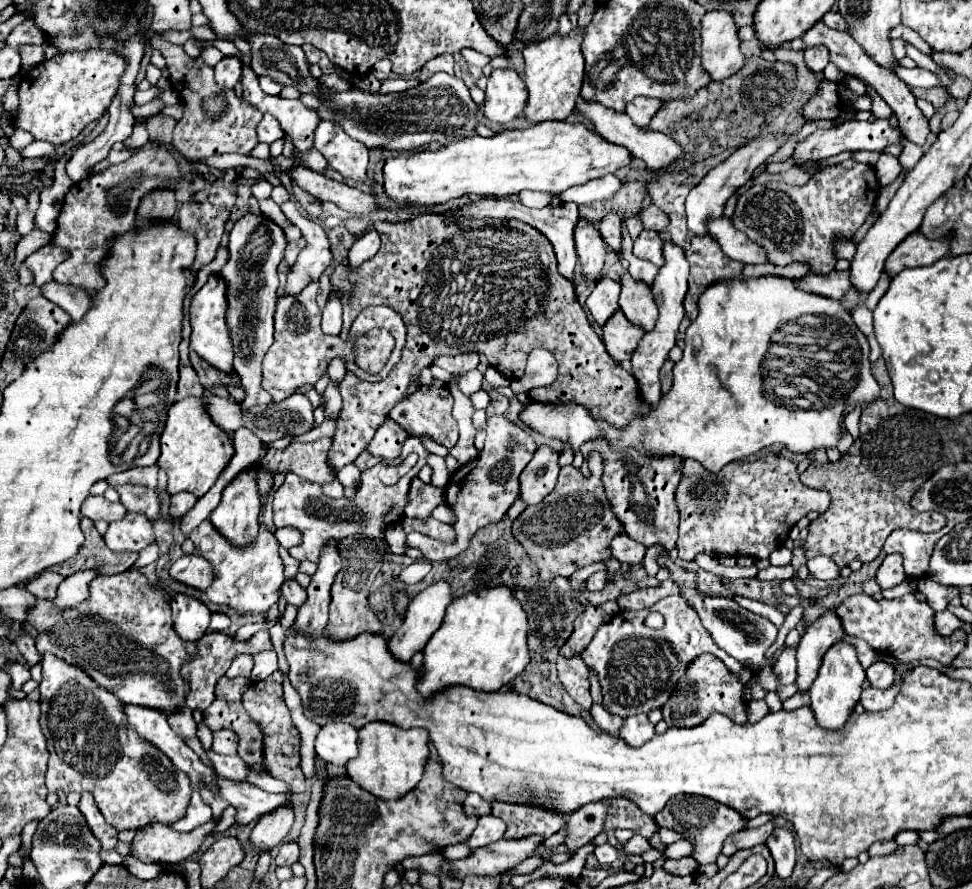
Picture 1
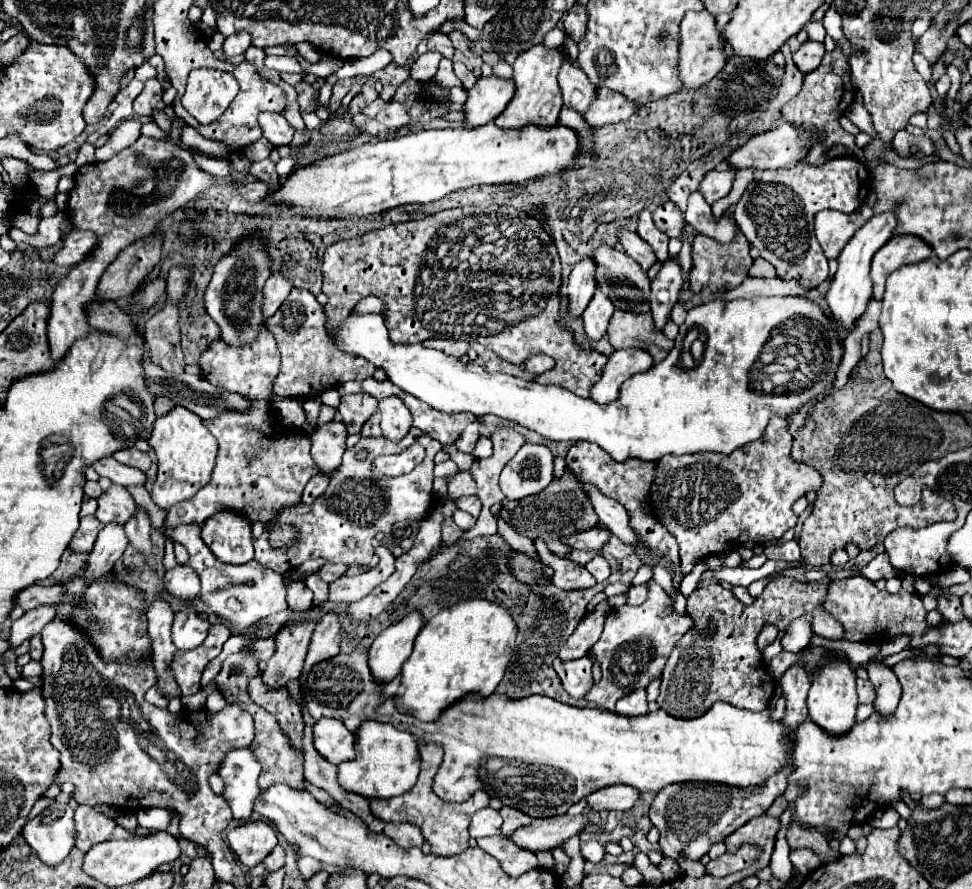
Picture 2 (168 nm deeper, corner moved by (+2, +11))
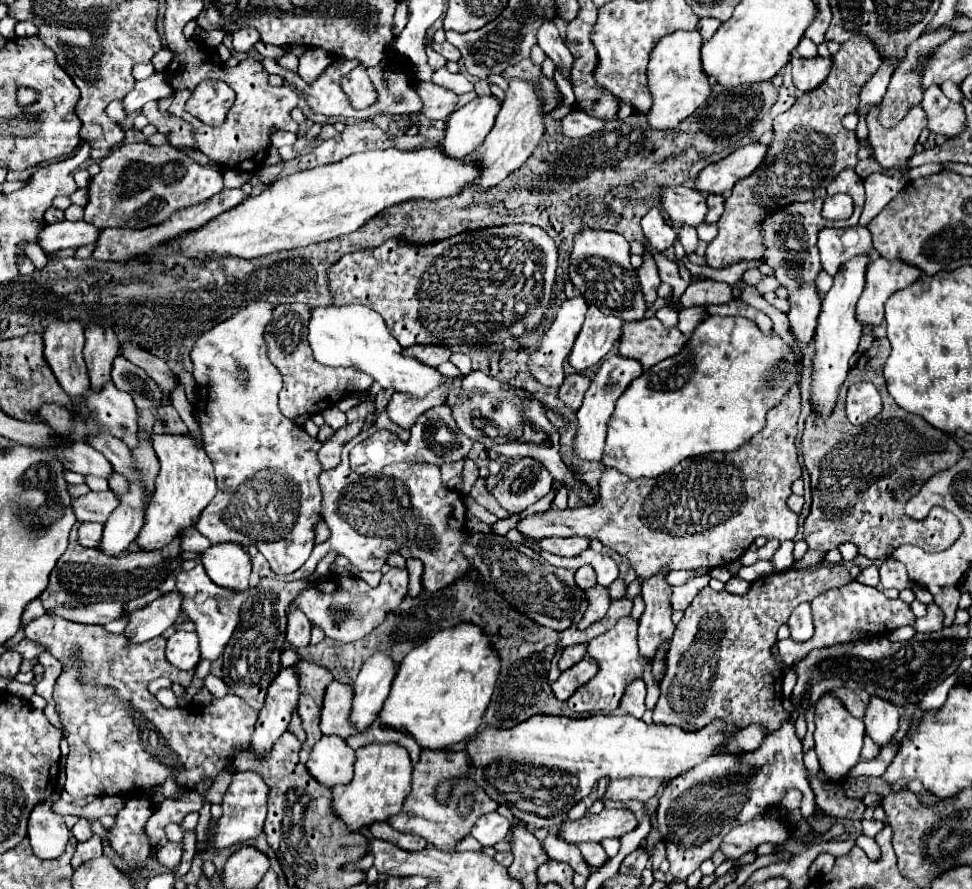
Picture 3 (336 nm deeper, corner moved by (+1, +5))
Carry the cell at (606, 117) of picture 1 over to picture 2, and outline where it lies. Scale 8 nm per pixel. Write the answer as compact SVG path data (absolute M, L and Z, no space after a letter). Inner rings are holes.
M570 59L562 65L558 83L564 95L564 105L576 109L578 113L586 113L592 101L598 97L596 85L592 85L586 73L582 73L582 69L576 69Z

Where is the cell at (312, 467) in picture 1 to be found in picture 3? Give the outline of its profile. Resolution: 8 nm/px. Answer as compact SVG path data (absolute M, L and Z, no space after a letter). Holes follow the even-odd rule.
M357 419L357 421L353 421L353 423L347 423L345 427L337 429L335 435L333 435L327 443L323 443L323 447L319 449L319 461L321 461L323 469L333 469L333 467L337 467L337 465L341 463L343 445L345 445L349 439L353 439L355 435L361 433L363 423L365 423L363 419Z

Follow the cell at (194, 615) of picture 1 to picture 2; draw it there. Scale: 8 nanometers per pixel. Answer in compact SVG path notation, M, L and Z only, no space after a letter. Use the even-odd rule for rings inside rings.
M186 603L186 607L174 615L172 641L178 649L194 649L206 639L208 627L208 619L202 619L202 615Z

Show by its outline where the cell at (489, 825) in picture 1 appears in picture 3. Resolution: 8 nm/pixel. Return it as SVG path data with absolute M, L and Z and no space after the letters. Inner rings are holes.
M487 813L481 815L477 819L477 823L473 825L471 835L485 847L493 847L495 843L499 843L509 831L509 821L499 815L499 813Z

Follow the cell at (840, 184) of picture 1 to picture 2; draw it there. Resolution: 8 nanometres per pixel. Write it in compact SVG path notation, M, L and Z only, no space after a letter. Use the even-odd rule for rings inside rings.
M854 157L832 159L822 167L798 163L794 167L758 171L746 187L732 213L740 231L770 261L778 277L800 279L802 285L814 289L828 279L828 259L814 235L814 215L822 209L854 213L862 207L870 187L870 171Z

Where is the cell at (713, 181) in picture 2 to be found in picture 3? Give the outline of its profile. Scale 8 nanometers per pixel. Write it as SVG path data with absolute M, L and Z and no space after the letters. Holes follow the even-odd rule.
M709 195L707 197L707 215L705 215L705 223L715 223L721 215L723 215L723 197L717 195Z

